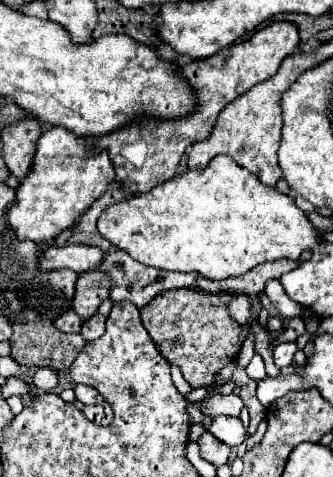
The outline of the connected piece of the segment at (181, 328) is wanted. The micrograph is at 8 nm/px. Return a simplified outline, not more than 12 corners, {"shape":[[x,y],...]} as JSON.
{"shape":[[172,289],[140,309],[194,387],[240,351],[230,293]]}

